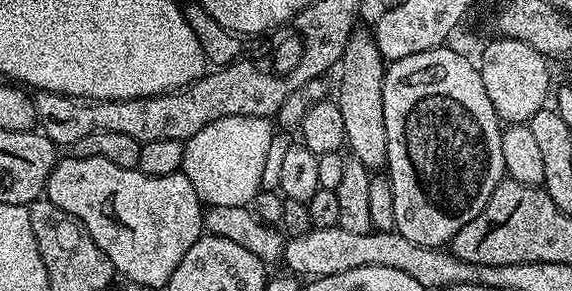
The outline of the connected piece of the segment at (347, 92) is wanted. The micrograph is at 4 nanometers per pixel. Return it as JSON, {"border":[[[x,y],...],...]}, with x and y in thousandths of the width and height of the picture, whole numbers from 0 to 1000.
{"border":[[[621,96],[619,113],[608,134],[608,162],[601,162],[601,189],[594,213],[598,268],[591,278],[587,344],[594,368],[594,395],[601,405],[605,498],[608,512],[619,522],[614,526],[617,550],[628,553],[638,581],[661,588],[673,570],[678,533],[678,450],[671,450],[671,258],[675,254],[675,223],[654,144],[652,110],[645,96],[633,96]]]}

